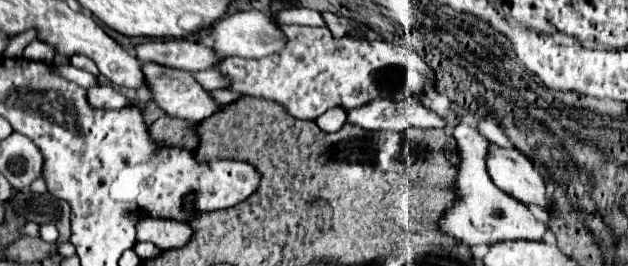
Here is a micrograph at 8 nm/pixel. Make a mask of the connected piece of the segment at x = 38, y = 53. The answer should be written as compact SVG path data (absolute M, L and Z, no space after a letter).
M37 39L33 40L23 51L23 58L46 63L52 62L55 56L54 48Z

